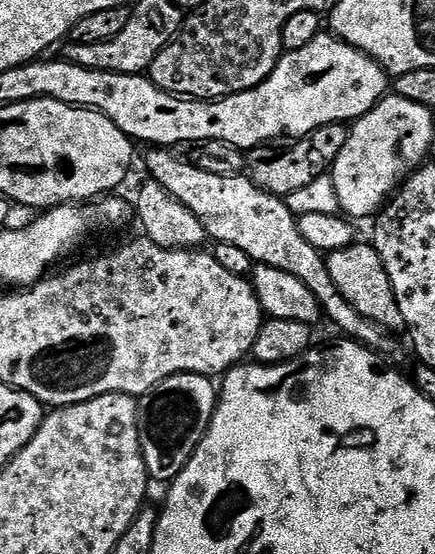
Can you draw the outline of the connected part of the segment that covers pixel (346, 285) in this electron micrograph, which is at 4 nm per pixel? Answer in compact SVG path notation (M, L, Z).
M355 243L344 250L334 250L327 254L326 264L330 271L330 279L334 279L334 287L338 287L342 299L346 299L346 303L350 303L350 307L354 307L358 315L362 315L385 331L404 329L402 311L398 307L390 275L386 275L386 267L375 247L371 244Z

